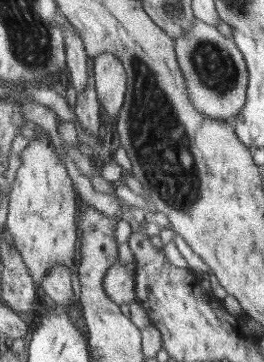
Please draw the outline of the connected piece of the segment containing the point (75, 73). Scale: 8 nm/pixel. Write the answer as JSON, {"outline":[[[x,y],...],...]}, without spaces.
{"outline":[[[63,29],[66,35],[66,63],[70,81],[77,93],[84,93],[88,77],[88,53],[81,37],[71,29]]]}

